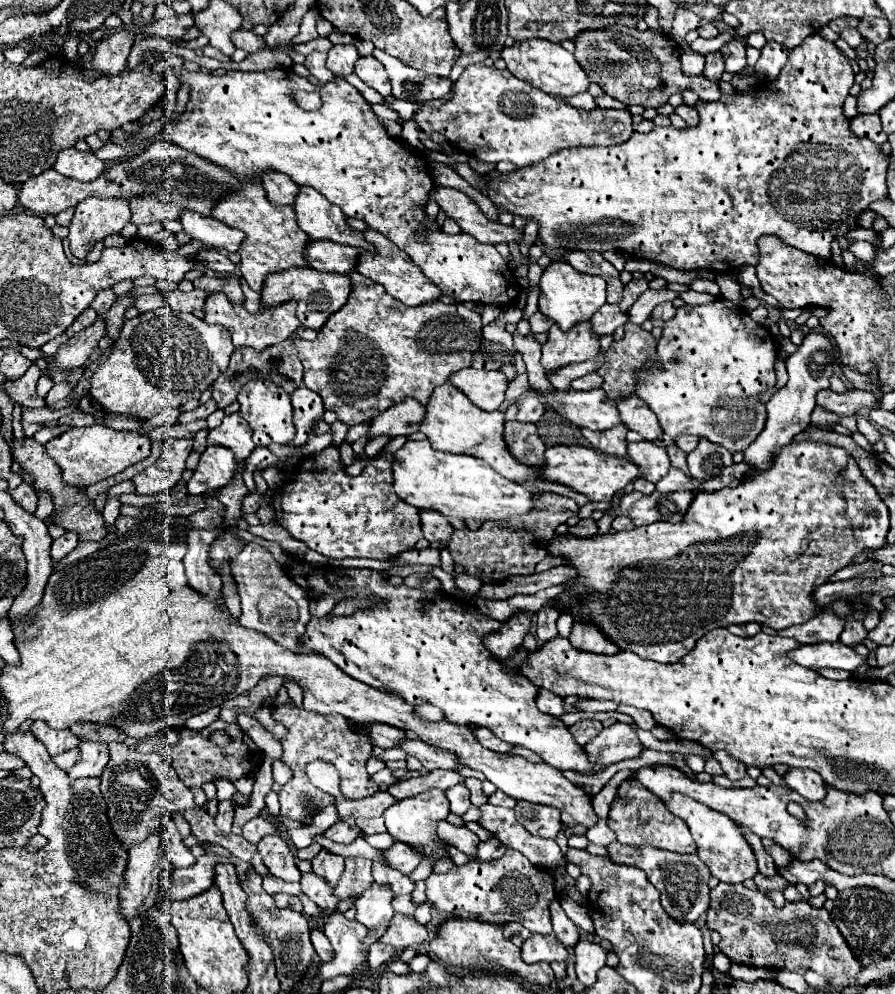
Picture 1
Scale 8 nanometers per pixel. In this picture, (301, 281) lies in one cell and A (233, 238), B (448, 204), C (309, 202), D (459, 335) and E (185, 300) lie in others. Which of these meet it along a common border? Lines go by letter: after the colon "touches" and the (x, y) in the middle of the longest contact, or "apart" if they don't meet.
A: apart
B: apart
C: apart
D: touches (343, 305)
E: apart

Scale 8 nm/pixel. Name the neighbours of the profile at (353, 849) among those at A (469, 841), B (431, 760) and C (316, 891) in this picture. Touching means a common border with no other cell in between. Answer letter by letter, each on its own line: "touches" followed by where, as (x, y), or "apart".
A: apart
B: apart
C: apart

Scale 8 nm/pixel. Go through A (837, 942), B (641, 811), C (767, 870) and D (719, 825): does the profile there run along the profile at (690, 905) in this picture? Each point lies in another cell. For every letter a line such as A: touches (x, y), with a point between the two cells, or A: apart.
A: touches (709, 900)
B: touches (654, 847)
C: apart
D: touches (704, 863)

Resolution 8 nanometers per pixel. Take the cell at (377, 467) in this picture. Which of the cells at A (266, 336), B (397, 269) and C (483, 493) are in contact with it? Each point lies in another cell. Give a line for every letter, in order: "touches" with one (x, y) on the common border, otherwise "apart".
A: apart
B: apart
C: touches (395, 489)

